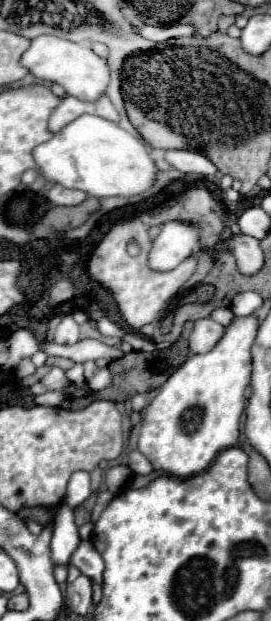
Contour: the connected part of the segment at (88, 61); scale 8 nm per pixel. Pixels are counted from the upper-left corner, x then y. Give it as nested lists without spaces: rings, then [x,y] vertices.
[[[38,35],[30,41],[30,47],[22,55],[22,67],[28,69],[38,81],[58,83],[66,89],[68,95],[78,97],[82,101],[96,101],[104,95],[110,79],[108,65],[102,57],[98,57],[88,45],[74,43],[56,35]]]

